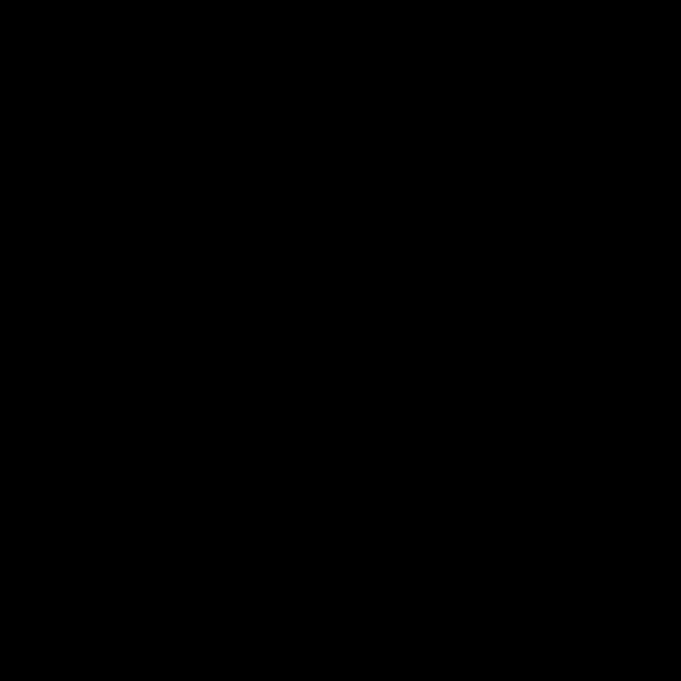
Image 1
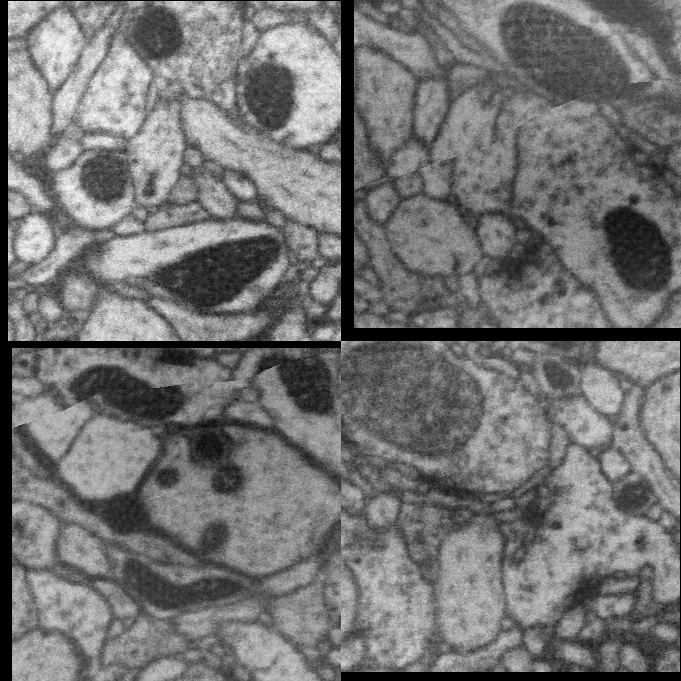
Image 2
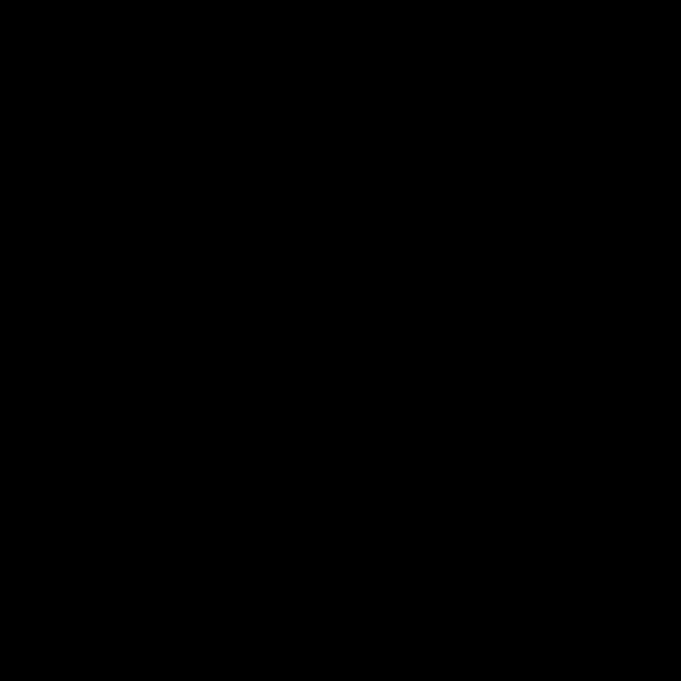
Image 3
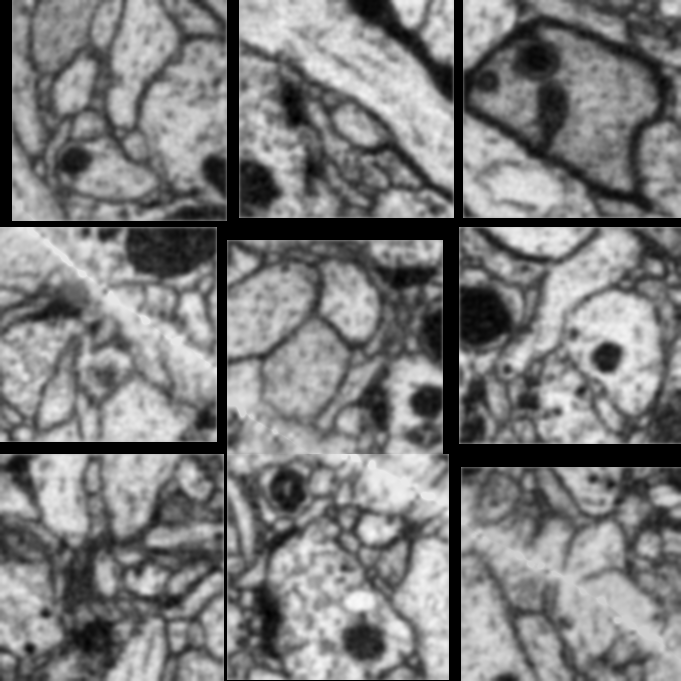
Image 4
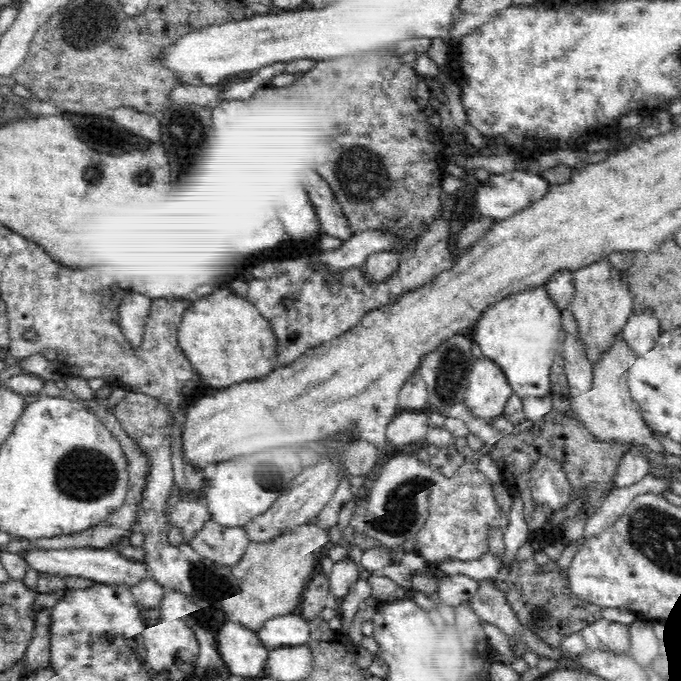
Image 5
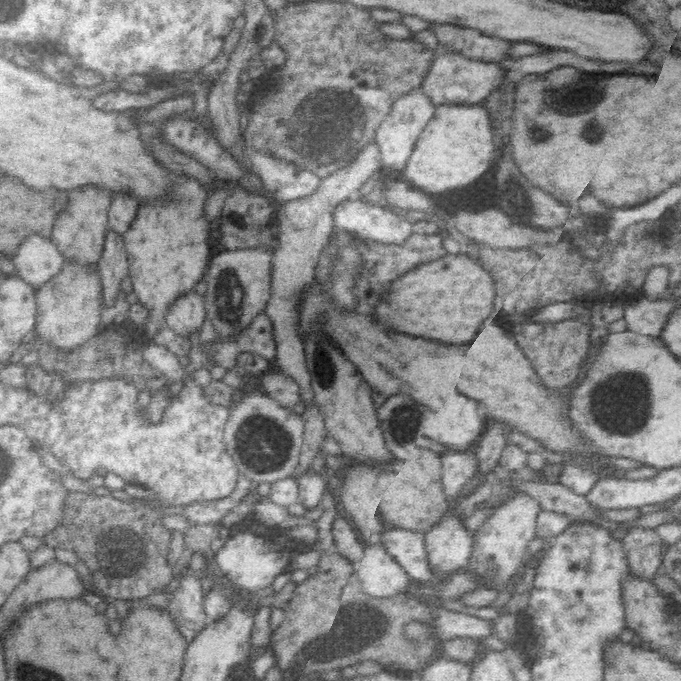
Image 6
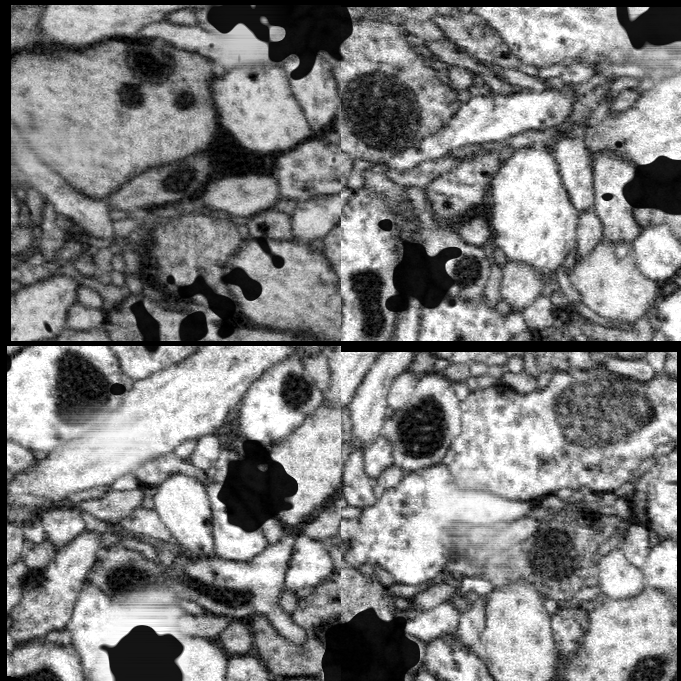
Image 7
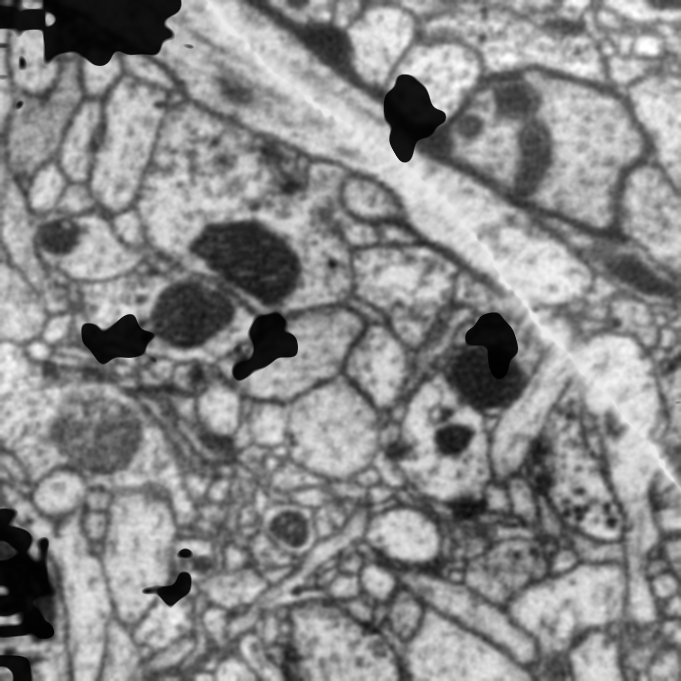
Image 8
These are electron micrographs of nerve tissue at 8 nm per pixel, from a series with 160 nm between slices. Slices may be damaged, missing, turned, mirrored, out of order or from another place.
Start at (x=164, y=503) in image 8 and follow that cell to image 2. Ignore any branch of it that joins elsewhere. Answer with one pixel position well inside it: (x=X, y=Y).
(x=470, y=596)

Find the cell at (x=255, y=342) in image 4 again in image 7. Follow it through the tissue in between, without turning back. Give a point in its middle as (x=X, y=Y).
(x=288, y=287)

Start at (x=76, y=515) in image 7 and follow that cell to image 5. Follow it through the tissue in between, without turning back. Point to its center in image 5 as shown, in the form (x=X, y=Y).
(x=37, y=655)

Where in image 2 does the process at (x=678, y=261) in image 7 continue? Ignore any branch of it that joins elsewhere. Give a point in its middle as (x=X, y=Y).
(x=381, y=201)

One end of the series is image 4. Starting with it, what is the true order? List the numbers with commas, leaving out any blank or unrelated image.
4, 8, 2, 7, 6, 5

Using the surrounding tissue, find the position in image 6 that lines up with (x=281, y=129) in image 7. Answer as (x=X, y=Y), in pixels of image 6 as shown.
(x=436, y=156)

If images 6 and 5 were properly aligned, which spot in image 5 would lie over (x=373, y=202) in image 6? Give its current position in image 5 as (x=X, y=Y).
(x=311, y=250)

